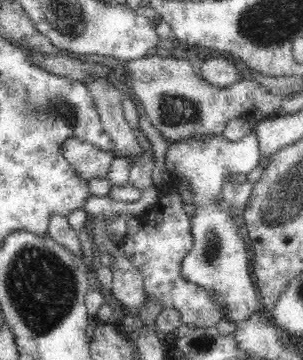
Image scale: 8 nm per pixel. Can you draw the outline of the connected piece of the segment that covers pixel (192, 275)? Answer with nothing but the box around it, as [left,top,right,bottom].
[165,131,261,323]

